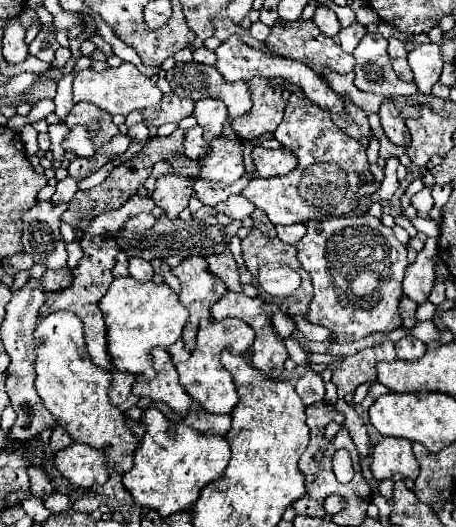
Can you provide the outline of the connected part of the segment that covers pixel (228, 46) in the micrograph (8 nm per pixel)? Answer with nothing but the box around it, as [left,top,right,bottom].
[215,36,345,114]

